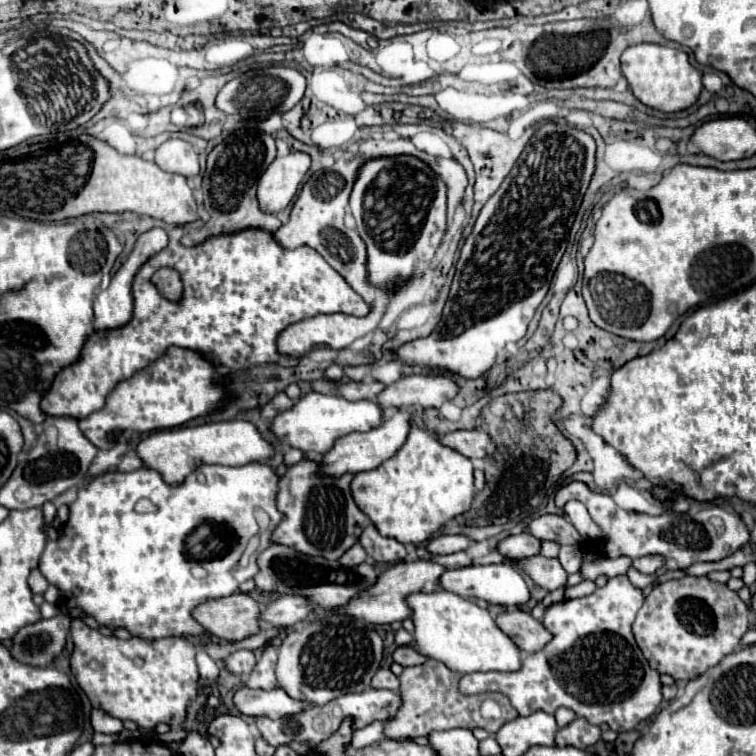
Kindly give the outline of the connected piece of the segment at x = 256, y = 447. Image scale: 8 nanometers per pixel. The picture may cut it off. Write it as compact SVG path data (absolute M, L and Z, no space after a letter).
M244 420L228 422L208 422L198 426L178 426L168 430L158 430L148 434L136 446L136 454L146 468L160 472L166 484L182 484L188 472L200 468L200 464L226 464L244 466L250 462L266 460L274 454L274 448L258 434L256 426Z

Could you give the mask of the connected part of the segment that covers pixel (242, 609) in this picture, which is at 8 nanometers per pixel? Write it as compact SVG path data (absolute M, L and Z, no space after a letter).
M242 592L206 600L192 610L192 616L206 628L208 634L224 642L242 640L262 626L258 602Z

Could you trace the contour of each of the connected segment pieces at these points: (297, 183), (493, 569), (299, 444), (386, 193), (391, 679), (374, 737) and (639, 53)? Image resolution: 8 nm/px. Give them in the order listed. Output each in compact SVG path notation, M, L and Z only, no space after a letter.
M290 152L288 156L276 158L258 180L260 210L268 214L284 210L300 190L308 168L310 156L304 152Z
M470 564L462 568L446 568L444 576L440 576L440 586L448 592L460 594L464 598L482 598L488 604L500 604L506 608L516 608L530 598L530 590L524 582L524 578L518 574L516 568L508 564Z
M308 392L304 398L300 398L290 410L276 414L272 420L270 432L288 446L294 446L302 452L314 452L314 454L324 454L334 446L334 440L352 434L352 432L368 432L382 422L382 408L376 402L370 400L360 400L360 402L350 402L342 396L328 396L328 394L318 394L318 392Z
M380 156L366 160L350 194L358 234L368 248L368 272L374 286L388 288L396 278L422 276L446 230L446 184L416 156Z
M378 670L372 678L372 688L386 688L396 692L398 690L398 678L390 670Z
M376 720L376 722L372 722L372 724L368 724L368 726L364 726L364 728L360 728L360 730L354 732L352 748L354 748L354 750L360 750L360 748L364 748L364 746L368 746L368 744L374 744L374 742L382 740L382 738L384 738L384 734L382 734L382 724Z
M636 44L624 50L622 54L622 72L628 78L630 90L634 96L660 112L680 112L690 108L702 92L702 74L690 64L690 58L684 50L676 50L660 44Z

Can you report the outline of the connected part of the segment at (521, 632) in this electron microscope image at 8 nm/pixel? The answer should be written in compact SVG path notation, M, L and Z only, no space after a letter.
M506 610L496 616L496 626L522 650L522 652L538 652L552 640L552 634L534 620L528 612L522 610Z

